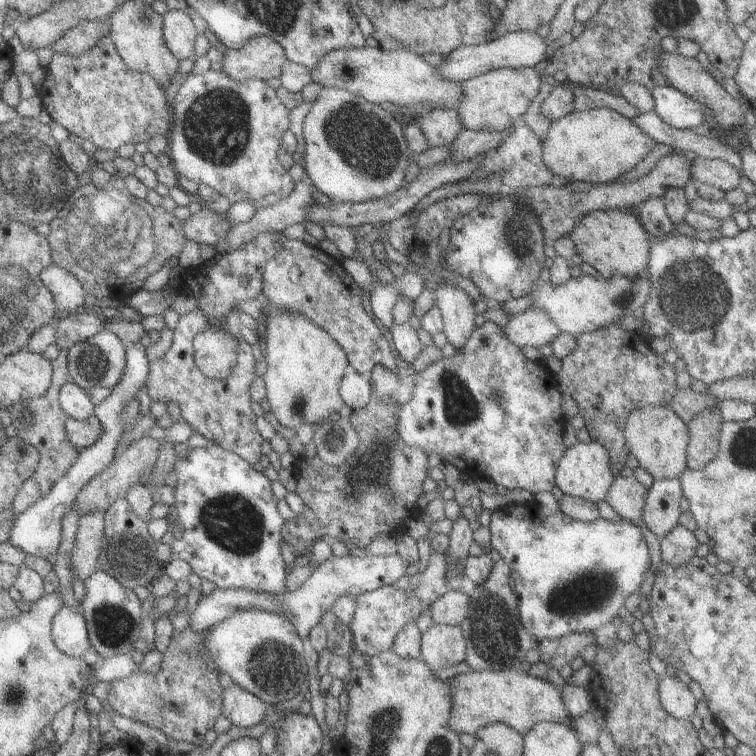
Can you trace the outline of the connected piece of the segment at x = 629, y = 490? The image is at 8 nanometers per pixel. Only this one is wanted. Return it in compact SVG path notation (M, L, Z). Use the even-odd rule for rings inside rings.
M617 475L603 500L620 516L622 520L635 522L639 520L647 489L632 476Z

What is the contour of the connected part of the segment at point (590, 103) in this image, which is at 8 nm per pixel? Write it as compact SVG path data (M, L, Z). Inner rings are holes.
M575 85L573 88L573 111L584 111L605 107L618 112L625 118L633 119L638 112L616 91L610 92L590 85Z

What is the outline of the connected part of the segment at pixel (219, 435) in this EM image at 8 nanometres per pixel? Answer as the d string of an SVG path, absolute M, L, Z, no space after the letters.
M197 308L178 316L165 354L159 356L157 360L148 362L145 381L147 394L151 401L175 402L180 410L179 418L189 424L194 432L219 444L221 448L237 444L238 447L230 452L256 467L256 462L261 456L262 438L254 426L256 416L251 411L248 393L248 386L256 377L251 346L244 340L238 341L237 360L227 378L219 380L207 378L197 370L192 356L192 338L205 328L207 328L206 316L203 316L201 310Z

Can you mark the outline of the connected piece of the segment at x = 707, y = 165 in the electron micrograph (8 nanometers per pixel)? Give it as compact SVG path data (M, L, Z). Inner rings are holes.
M699 156L693 157L691 166L689 166L689 174L691 174L691 179L697 183L714 186L724 193L737 187L737 182L742 176L741 172L737 172L731 164L723 160Z

